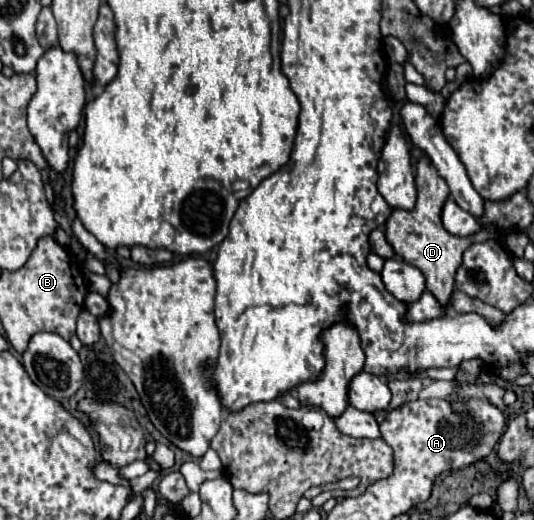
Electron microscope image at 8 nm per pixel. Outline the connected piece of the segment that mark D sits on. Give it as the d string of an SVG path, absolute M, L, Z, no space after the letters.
M426 154L418 160L418 166L416 166L416 190L418 190L418 200L412 210L400 210L400 208L392 210L392 214L386 222L386 236L388 236L388 242L392 244L396 256L400 256L408 264L416 266L424 274L426 288L436 296L436 300L440 304L448 304L452 290L454 290L454 274L456 274L458 266L462 264L464 250L472 242L496 238L496 232L490 228L484 228L470 238L458 238L458 236L452 236L446 232L446 228L442 226L442 208L450 194L450 188L448 188L446 180L438 176L436 168L432 166L432 162Z

